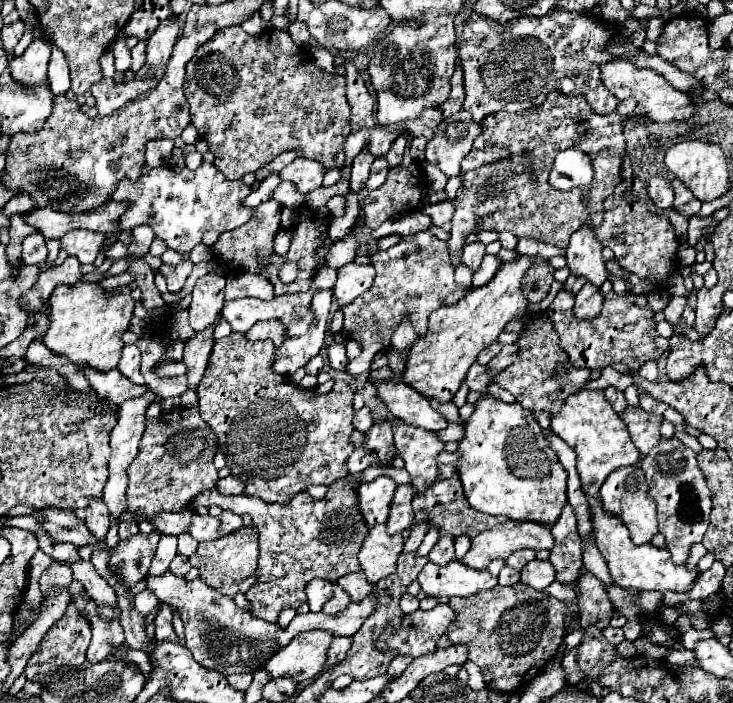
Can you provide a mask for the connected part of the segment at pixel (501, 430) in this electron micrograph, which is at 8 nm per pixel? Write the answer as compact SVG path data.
M479 398L475 402L473 416L465 424L465 438L459 442L459 452L459 478L463 482L467 500L475 510L493 516L503 514L509 520L517 522L529 520L545 526L553 526L553 522L557 522L563 506L567 504L567 472L545 442L541 426L535 422L531 412L525 410L519 402L505 404L493 398Z

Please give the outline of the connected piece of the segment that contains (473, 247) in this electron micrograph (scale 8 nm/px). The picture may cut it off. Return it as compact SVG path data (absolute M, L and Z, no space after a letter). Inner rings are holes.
M483 242L467 244L465 250L463 250L463 264L465 264L471 272L475 272L475 270L479 268L483 256L485 256L485 244L483 244Z

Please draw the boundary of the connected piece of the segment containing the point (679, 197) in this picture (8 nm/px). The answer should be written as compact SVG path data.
M669 176L671 178L671 186L673 186L673 190L675 190L675 208L679 208L679 206L683 206L685 202L689 202L691 198L693 198L693 194L689 194L689 190L675 178L675 176Z

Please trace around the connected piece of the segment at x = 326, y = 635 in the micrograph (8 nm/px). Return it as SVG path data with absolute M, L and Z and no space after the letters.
M325 630L301 632L297 634L289 646L281 648L263 668L271 672L273 678L289 674L297 682L313 680L319 672L323 672L327 650L335 636Z

